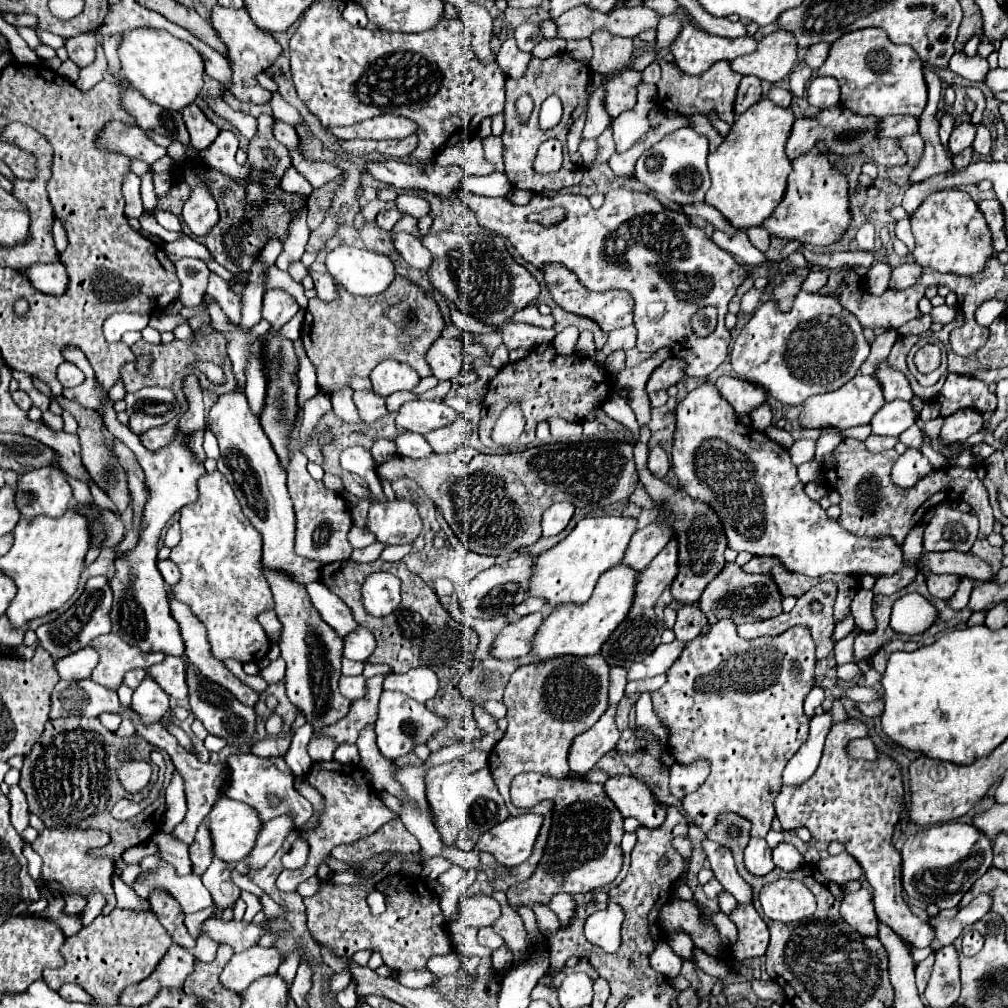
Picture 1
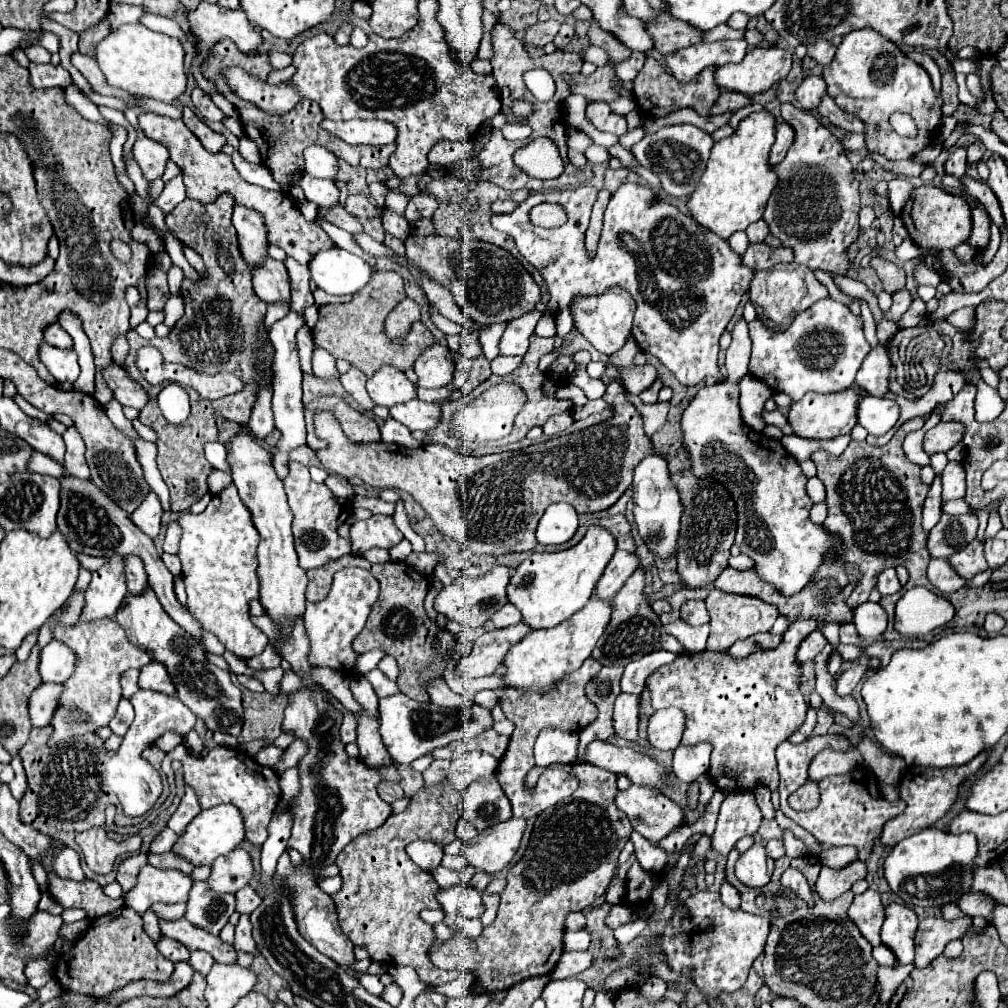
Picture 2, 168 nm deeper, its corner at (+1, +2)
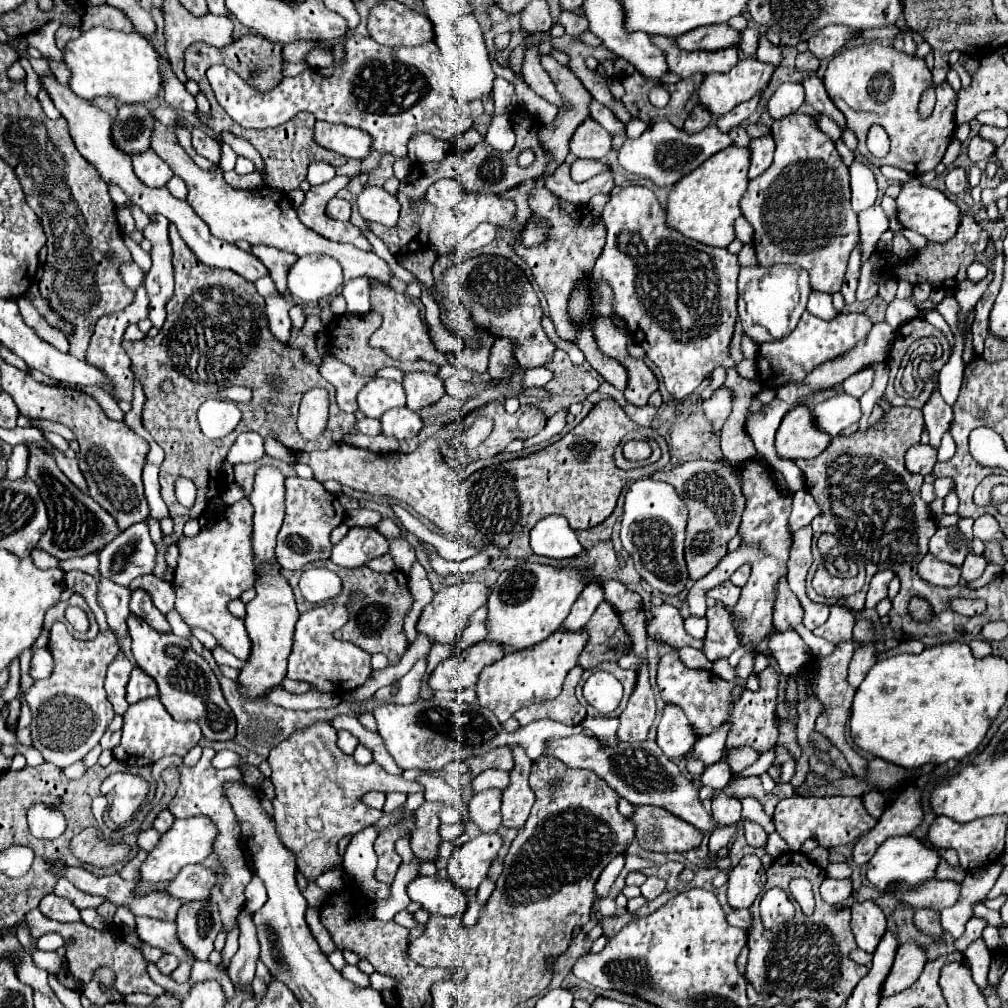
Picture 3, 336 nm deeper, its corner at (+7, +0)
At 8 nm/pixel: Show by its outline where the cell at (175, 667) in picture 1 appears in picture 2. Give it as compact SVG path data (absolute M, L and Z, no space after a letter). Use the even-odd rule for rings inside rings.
M152 661L146 667L142 667L138 687L174 695L174 685L170 683L170 677L166 675L166 667L162 667L162 663L158 663L158 661Z

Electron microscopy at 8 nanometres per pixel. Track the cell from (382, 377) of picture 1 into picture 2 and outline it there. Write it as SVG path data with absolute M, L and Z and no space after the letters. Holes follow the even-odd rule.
M382 367L366 383L368 395L376 405L392 407L416 397L416 387L406 379L400 369Z

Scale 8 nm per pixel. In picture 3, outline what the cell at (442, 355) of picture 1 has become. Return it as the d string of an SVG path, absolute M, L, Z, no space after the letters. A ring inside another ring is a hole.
M414 371L408 373L402 381L406 395L408 395L408 409L420 411L426 405L436 403L444 395L444 381L440 381L438 375Z

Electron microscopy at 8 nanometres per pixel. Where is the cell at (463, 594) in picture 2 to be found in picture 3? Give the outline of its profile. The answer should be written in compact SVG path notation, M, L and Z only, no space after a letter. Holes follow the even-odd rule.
M468 581L468 583L458 583L458 585L448 585L442 587L434 599L424 607L416 629L422 631L424 635L428 635L432 641L440 641L440 643L454 643L454 639L460 635L460 629L464 629L464 625L468 625L468 617L482 605L486 605L488 601L488 593L490 589L484 583L478 581Z

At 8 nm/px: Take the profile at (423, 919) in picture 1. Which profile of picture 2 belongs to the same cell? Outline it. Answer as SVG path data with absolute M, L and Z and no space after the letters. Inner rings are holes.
M440 783L436 787L422 787L414 797L410 797L410 805L406 811L402 811L398 815L390 815L386 819L386 823L380 825L378 829L358 835L354 841L350 841L340 851L340 855L334 861L336 867L340 869L342 889L338 893L334 893L332 899L336 903L338 923L340 923L342 931L350 937L350 941L354 945L364 947L372 961L390 961L394 965L410 965L418 971L420 981L432 983L432 985L444 985L448 981L454 981L456 977L460 977L460 971L438 969L428 959L428 951L434 941L434 931L432 931L432 925L424 923L418 917L418 913L422 909L438 909L438 901L434 899L434 891L438 891L438 883L434 881L432 873L410 863L408 855L404 853L404 847L414 839L436 841L443 847L454 840L456 823L464 815L464 803L462 803L464 794L448 791L444 787L446 787L444 783Z

